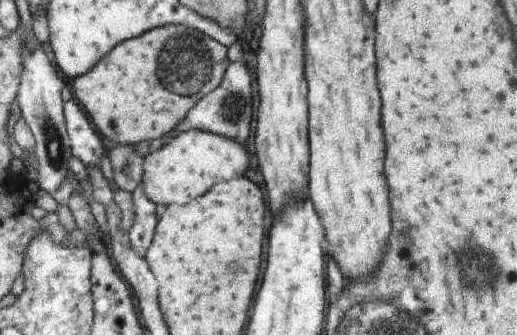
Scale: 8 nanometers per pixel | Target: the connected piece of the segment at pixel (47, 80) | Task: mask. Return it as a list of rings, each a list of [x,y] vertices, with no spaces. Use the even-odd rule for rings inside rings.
[[[24,44],[24,64],[22,64],[22,85],[18,92],[18,106],[21,108],[21,116],[26,120],[27,124],[35,135],[37,145],[35,147],[35,156],[39,159],[41,178],[39,181],[43,189],[51,194],[60,192],[60,188],[64,186],[64,182],[73,174],[71,167],[72,158],[75,154],[72,152],[72,137],[69,133],[66,106],[64,98],[62,98],[62,90],[66,88],[64,80],[60,78],[60,74],[56,72],[56,66],[52,64],[48,52],[42,46],[36,49],[28,49]]]

